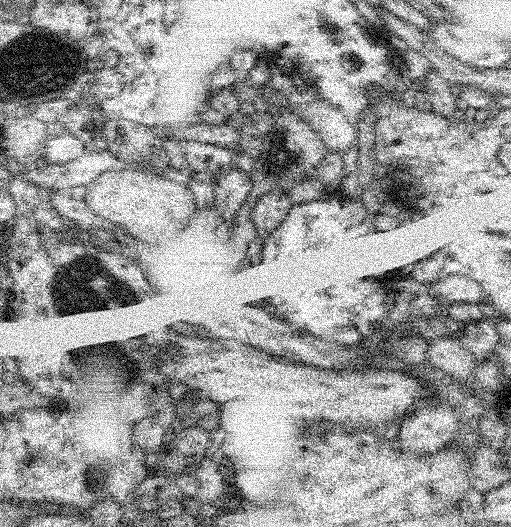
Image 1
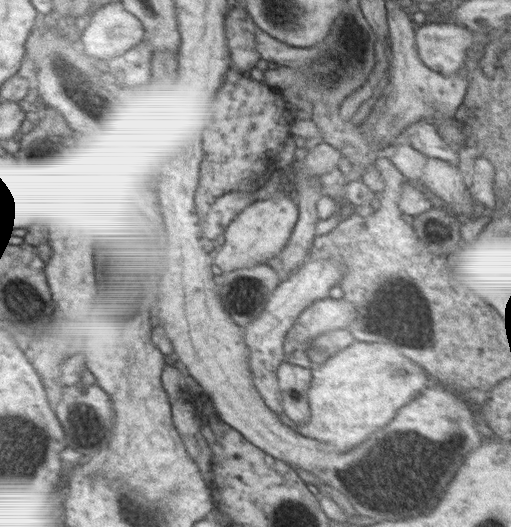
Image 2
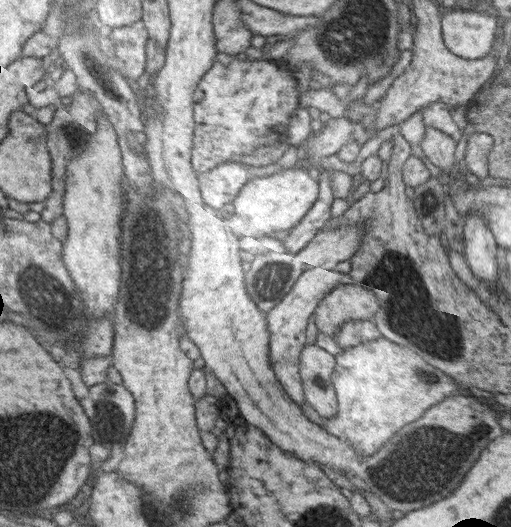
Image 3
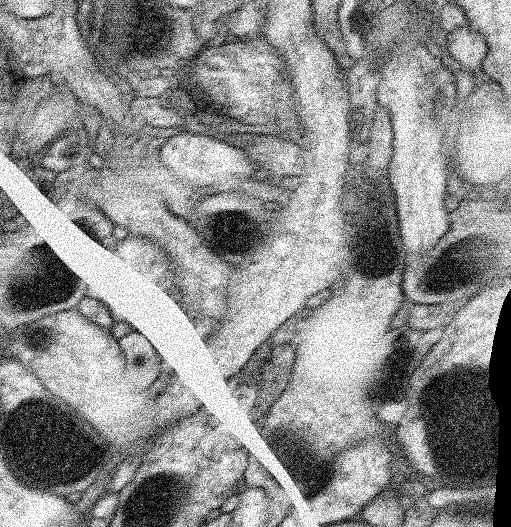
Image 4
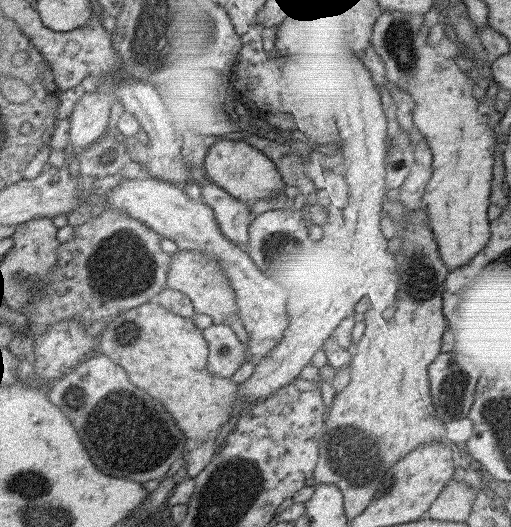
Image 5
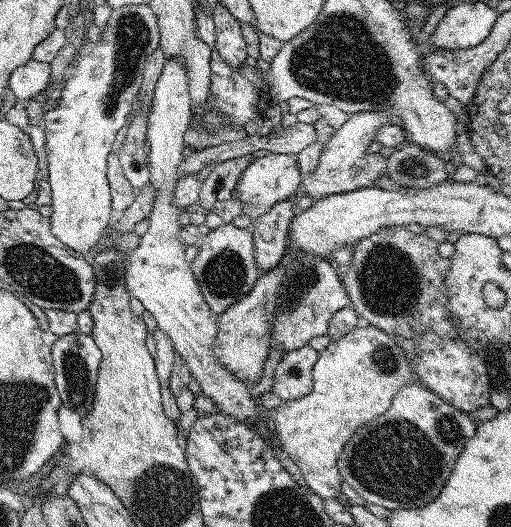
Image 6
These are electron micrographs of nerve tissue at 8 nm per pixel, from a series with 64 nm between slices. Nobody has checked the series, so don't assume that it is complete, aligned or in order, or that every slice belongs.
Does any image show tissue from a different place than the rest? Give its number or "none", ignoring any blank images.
1

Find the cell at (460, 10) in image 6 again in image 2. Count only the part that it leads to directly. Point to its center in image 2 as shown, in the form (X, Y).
(444, 48)

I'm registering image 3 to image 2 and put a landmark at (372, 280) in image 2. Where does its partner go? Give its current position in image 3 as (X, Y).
(378, 259)

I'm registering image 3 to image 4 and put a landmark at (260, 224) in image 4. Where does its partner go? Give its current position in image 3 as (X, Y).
(248, 273)

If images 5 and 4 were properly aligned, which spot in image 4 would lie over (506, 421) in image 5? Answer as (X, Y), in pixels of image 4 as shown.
(448, 405)

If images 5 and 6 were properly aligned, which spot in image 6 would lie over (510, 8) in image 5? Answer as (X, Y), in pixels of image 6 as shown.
(31, 20)

